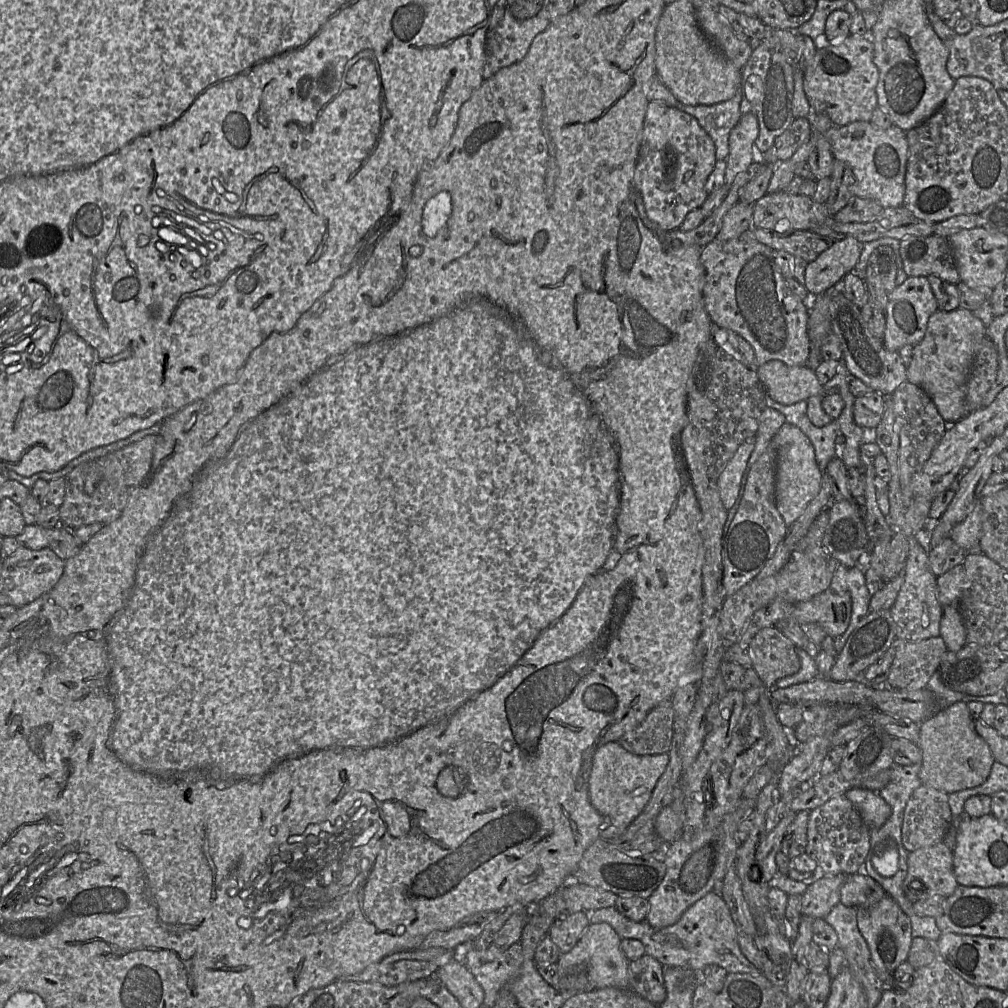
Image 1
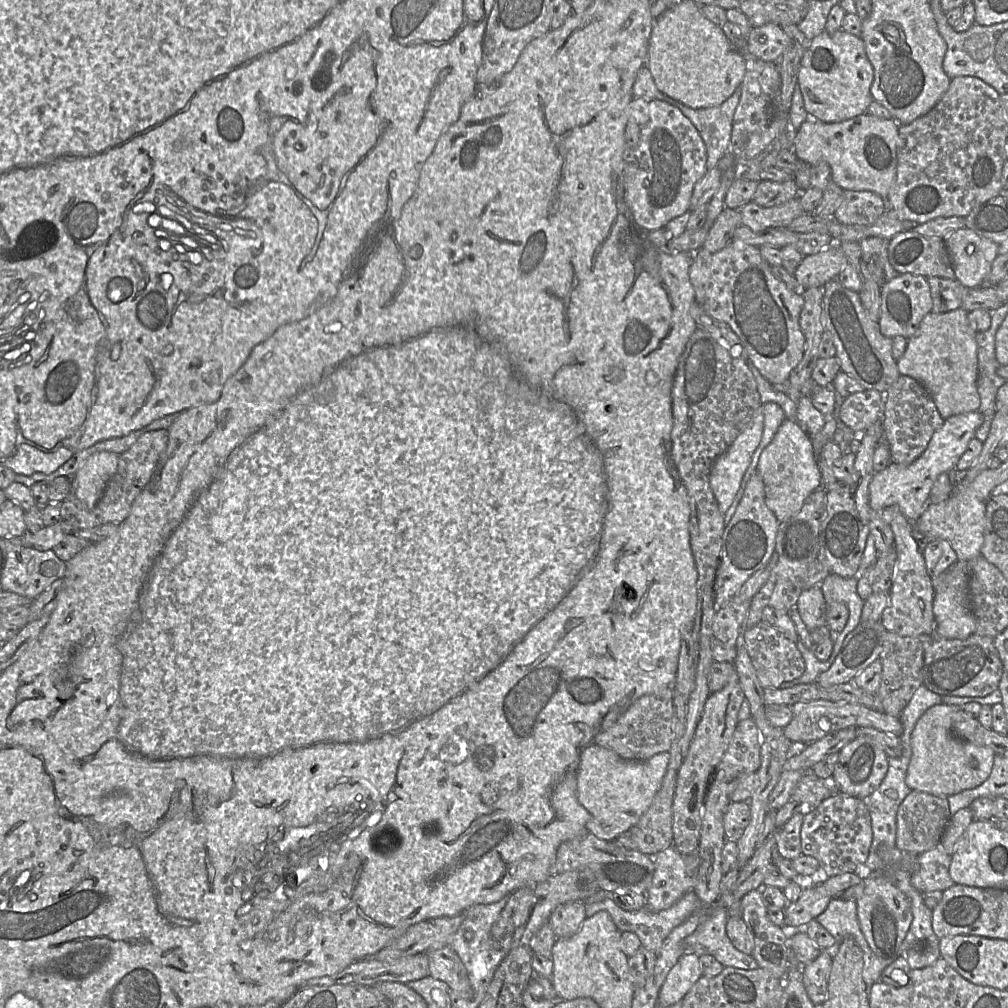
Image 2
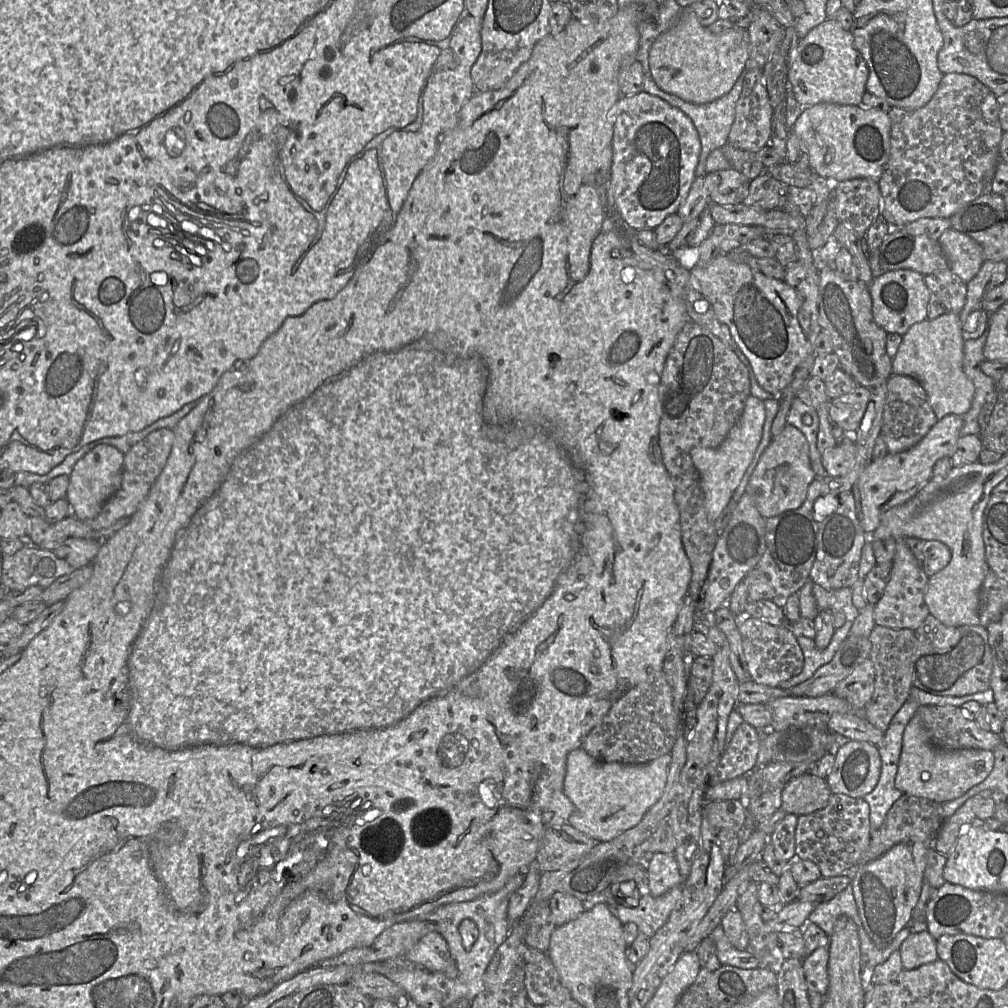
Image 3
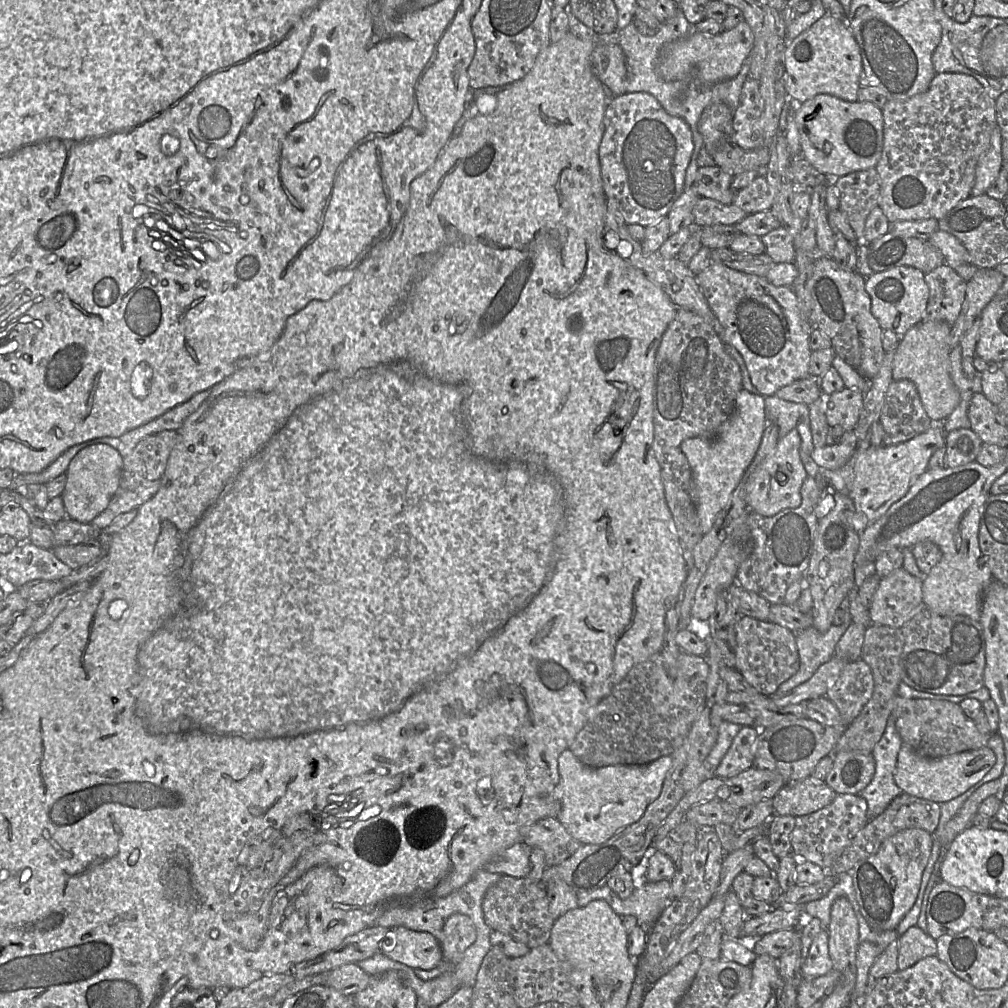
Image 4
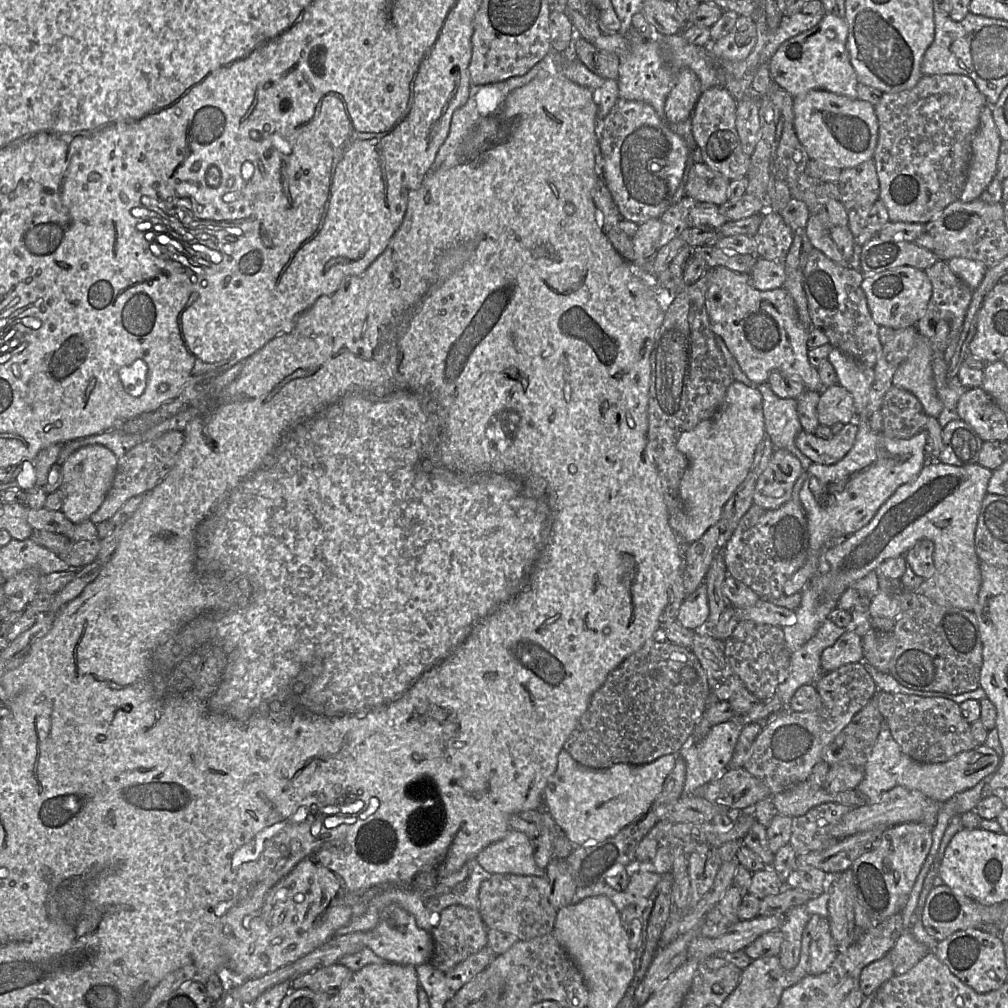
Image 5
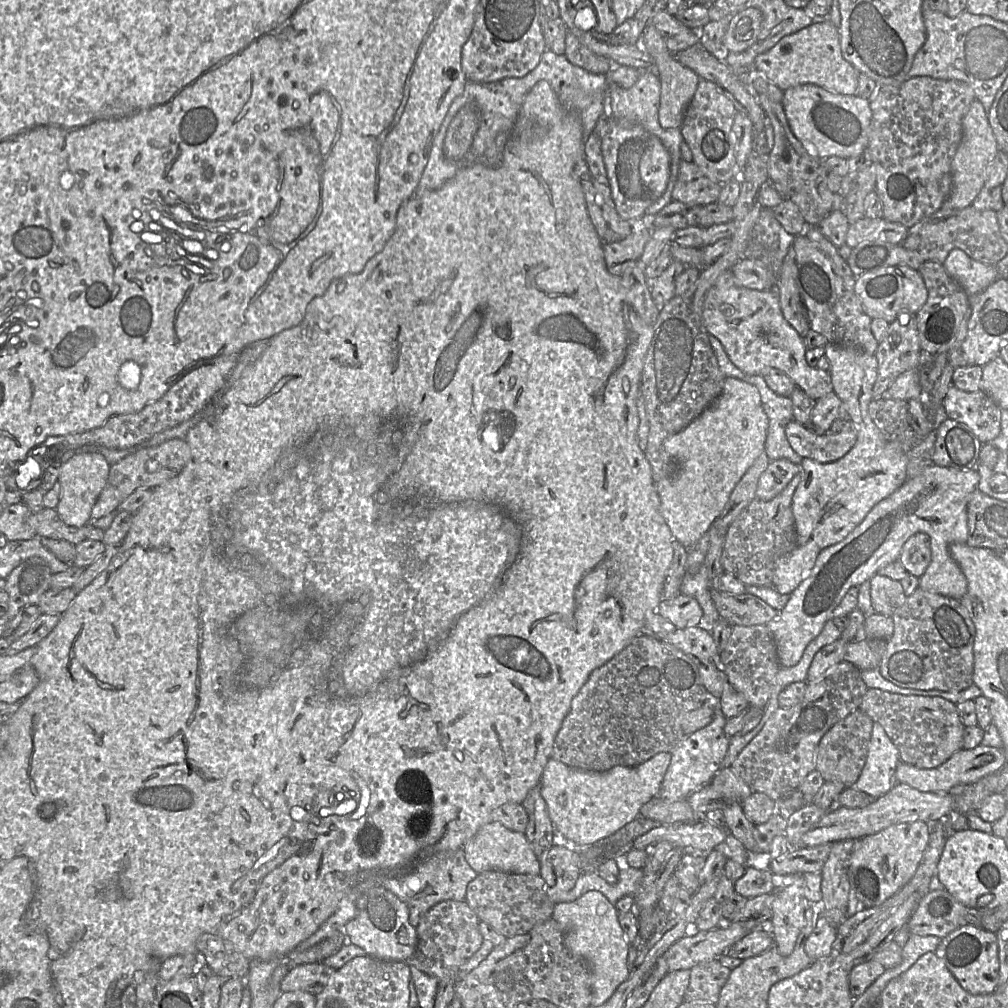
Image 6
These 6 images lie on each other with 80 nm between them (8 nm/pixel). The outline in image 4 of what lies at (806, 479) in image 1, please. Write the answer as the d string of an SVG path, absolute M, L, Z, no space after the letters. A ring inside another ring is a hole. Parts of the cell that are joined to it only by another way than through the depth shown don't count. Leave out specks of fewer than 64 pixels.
M793 429L779 438L775 450L750 474L746 483L746 502L750 511L771 517L801 504L801 487L808 475L800 457L800 447L801 437L797 429Z

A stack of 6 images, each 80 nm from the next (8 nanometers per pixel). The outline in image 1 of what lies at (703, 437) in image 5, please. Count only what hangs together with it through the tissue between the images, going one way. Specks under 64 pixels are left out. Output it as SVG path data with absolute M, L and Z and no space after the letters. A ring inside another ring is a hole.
M752 437L740 445L718 478L720 498L726 510L731 509L737 499L742 476L755 443L756 437Z

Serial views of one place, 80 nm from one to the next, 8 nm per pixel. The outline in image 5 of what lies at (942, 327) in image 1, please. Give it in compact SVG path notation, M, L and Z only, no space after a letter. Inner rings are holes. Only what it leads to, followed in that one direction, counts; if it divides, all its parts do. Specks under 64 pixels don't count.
M920 334L906 360L896 370L892 386L914 394L929 417L937 418L943 410L938 397L932 369L933 350L927 339Z

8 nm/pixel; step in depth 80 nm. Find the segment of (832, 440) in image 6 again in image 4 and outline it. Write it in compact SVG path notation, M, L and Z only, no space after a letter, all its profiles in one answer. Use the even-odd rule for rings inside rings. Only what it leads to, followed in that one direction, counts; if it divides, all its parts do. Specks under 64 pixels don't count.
M854 430L845 431L840 441L834 445L815 447L811 453L813 460L822 468L836 470L844 466L858 447Z

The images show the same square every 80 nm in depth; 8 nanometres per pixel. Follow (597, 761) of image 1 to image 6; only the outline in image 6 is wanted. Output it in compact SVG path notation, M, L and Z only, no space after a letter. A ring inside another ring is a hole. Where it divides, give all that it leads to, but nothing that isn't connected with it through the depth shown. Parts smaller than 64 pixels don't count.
M661 752L638 766L615 766L610 770L598 772L573 768L550 759L540 780L541 796L560 839L573 847L589 847L636 819L641 807L657 796L670 761L670 753Z

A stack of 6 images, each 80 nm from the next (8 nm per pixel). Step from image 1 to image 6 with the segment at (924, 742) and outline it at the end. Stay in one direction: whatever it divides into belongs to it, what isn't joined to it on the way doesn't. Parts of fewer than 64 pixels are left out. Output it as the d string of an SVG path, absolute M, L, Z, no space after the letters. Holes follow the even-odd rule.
M979 745L972 749L956 751L948 760L936 768L917 768L913 765L899 762L896 768L896 782L907 784L922 792L949 792L958 784L969 785L980 778L997 772L1006 763L1003 748Z

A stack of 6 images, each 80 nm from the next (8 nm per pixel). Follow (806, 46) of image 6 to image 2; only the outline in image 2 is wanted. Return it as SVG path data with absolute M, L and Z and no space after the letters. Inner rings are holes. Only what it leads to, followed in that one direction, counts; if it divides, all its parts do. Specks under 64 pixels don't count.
M843 30L834 33L823 31L814 37L809 48L804 51L798 73L798 85L806 112L824 123L838 123L867 113L870 103L874 100L870 93L873 79L874 69L867 58L864 41Z

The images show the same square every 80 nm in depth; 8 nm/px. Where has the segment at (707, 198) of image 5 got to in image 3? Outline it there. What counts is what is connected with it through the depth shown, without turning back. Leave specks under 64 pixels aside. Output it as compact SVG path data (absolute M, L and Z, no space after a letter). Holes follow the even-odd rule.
M733 169L706 173L704 176L710 203L719 205L742 204L748 195L749 184L744 175Z

